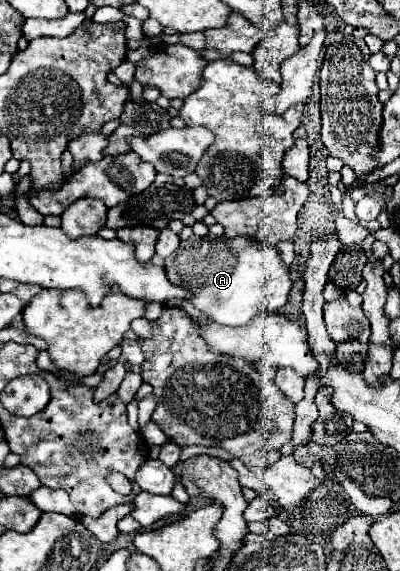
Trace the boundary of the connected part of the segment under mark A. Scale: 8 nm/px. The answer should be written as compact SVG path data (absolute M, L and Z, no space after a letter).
M192 236L190 240L182 242L176 252L164 258L164 270L172 284L188 288L192 294L190 302L208 314L210 320L216 320L222 326L246 326L254 320L254 316L262 312L276 312L288 302L288 292L292 288L292 280L288 268L282 264L280 254L276 248L260 248L254 240L238 236L234 240L224 236Z

